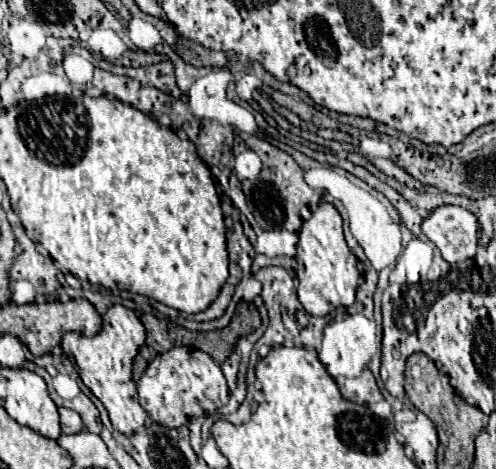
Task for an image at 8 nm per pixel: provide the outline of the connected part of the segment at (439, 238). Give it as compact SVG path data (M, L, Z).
M444 204L430 212L422 222L422 232L436 244L446 262L460 262L476 254L478 220L460 206Z

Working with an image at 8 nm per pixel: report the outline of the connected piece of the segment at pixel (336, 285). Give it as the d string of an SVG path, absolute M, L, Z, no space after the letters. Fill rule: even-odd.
M320 204L308 220L304 220L298 232L298 254L296 254L296 278L298 278L298 300L304 310L312 316L328 316L336 306L350 306L358 288L360 272L356 268L356 256L346 246L342 234L342 218L332 204Z

